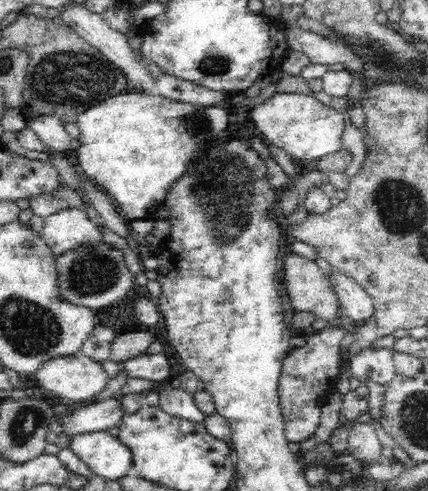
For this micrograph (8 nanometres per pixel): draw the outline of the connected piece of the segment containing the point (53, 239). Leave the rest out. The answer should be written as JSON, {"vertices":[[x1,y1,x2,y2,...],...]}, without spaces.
{"vertices":[[74,208,62,209,46,216,39,234,53,255,87,243,96,245,104,242,98,233,98,225,83,210]]}

